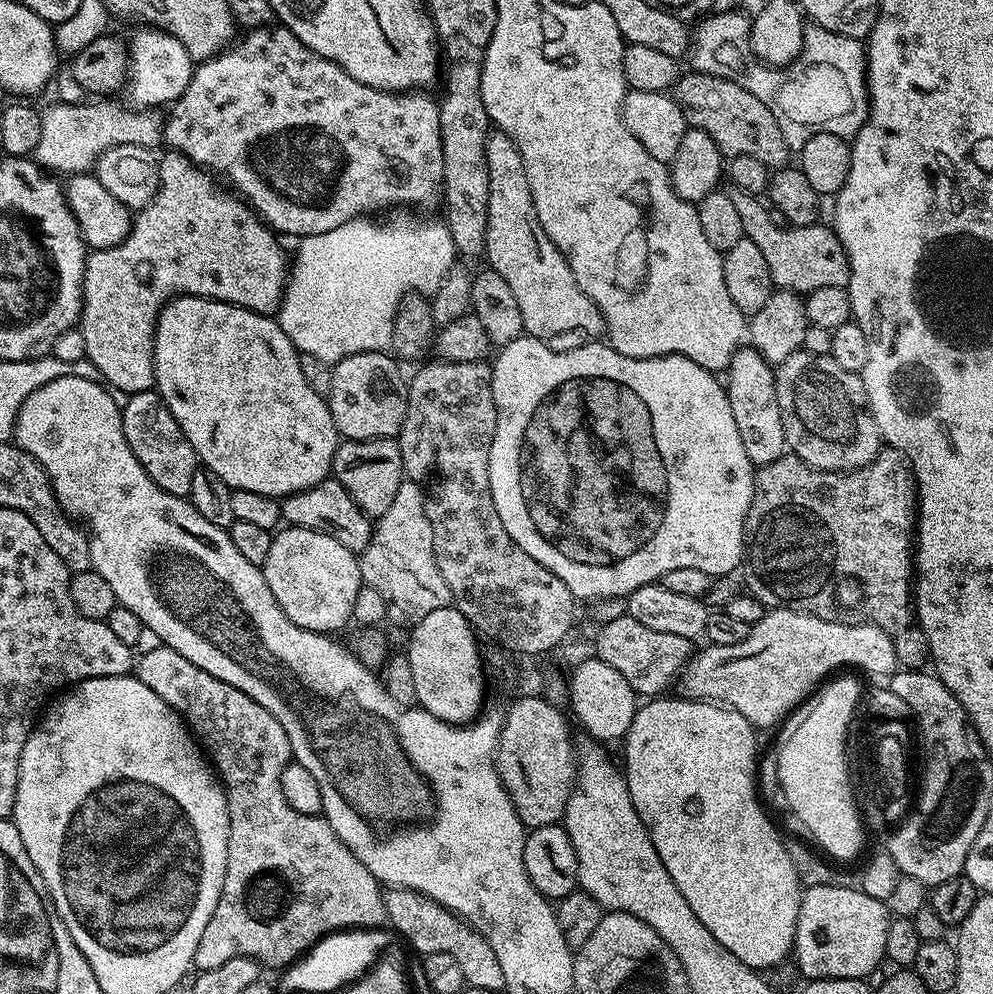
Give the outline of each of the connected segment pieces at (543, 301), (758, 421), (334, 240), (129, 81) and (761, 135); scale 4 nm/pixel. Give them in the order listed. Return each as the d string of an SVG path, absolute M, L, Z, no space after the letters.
M496 130L489 135L486 166L490 174L490 202L484 256L487 267L497 271L510 286L521 310L524 332L545 342L563 332L589 332L589 337L599 337L596 335L605 331L600 307L580 289L566 258L542 230L522 154L518 154L518 146L505 132Z
M742 346L734 354L726 369L726 391L734 422L738 422L738 435L742 437L742 446L746 446L746 458L753 466L769 464L785 455L784 431L778 410L776 393L776 374L773 365L762 358L755 348Z
M353 218L326 234L303 237L291 257L288 283L280 304L278 323L301 354L314 354L334 365L350 354L382 352L392 343L394 318L402 298L409 292L434 294L446 274L457 263L458 253L447 223L436 220L408 220L405 224L375 224L372 218Z
M140 26L128 44L130 67L126 77L127 103L140 110L154 110L158 104L171 105L190 86L194 61L192 56L170 33L160 28Z
M688 70L674 85L674 99L691 127L700 128L714 138L721 157L758 158L758 162L762 162L769 170L779 170L789 163L789 141L778 126L778 118L774 118L767 100L760 100L738 82Z

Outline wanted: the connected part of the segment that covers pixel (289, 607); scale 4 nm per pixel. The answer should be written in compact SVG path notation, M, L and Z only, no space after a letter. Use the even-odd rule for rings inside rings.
M284 526L273 535L270 554L262 566L266 586L270 586L270 594L282 606L286 618L298 626L311 632L336 634L336 631L352 620L354 610L354 597L358 594L362 583L360 578L360 561L357 553L346 550L342 542L334 542L330 534L322 534L318 530L306 530Z

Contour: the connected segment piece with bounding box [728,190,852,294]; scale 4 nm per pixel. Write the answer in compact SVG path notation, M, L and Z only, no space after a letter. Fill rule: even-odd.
M735 190L729 191L728 197L738 210L746 239L754 242L754 246L758 246L758 251L766 257L766 267L777 289L807 294L822 286L847 288L852 273L848 255L831 227L824 225L823 228L823 223L817 222L801 228L779 228L770 222L770 214L763 199Z

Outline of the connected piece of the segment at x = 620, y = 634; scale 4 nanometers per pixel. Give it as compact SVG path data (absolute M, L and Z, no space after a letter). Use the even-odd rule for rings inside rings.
M627 614L605 620L599 627L600 633L594 639L595 659L606 662L606 666L614 666L614 670L618 670L618 674L630 682L640 698L656 698L667 693L664 691L677 683L680 673L687 668L694 655L693 641L678 634L650 630L650 626L642 626L642 622Z

